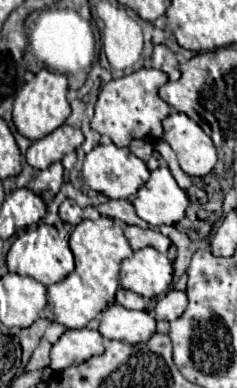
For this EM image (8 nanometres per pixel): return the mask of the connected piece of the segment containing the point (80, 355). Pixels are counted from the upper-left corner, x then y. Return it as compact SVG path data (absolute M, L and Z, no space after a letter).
M88 328L66 330L60 336L60 340L52 346L50 368L60 372L72 364L86 362L88 358L102 352L104 352L104 344L102 344L102 334L98 330L88 330Z

